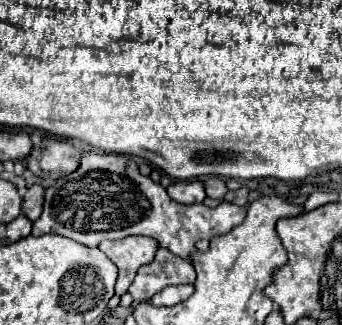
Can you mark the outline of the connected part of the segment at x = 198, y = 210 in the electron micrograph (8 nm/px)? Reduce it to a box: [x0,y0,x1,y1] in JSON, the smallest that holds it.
[33,152,247,260]

